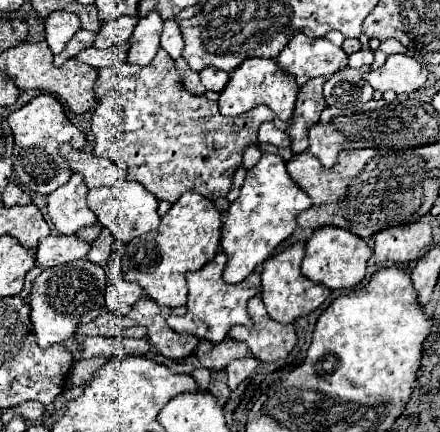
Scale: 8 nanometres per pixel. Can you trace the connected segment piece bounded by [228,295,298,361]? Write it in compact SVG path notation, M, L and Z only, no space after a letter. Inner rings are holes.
M260 295L248 301L248 313L250 313L252 325L232 327L228 337L244 341L250 347L250 353L260 361L276 361L280 357L286 357L298 341L294 325L272 321L266 313L266 307Z

